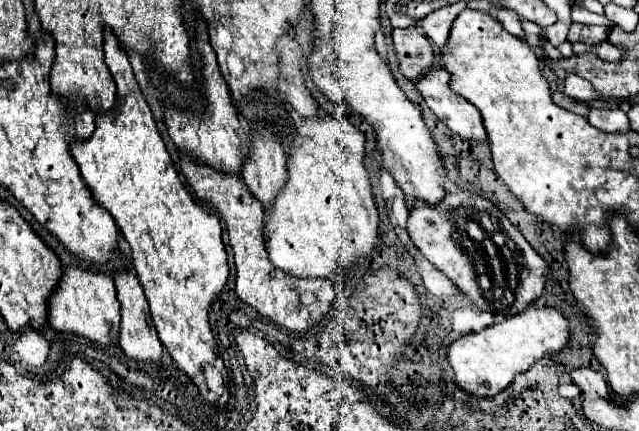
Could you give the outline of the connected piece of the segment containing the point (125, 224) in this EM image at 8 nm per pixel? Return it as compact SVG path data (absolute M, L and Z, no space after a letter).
M104 27L104 53L118 89L116 105L96 117L96 131L90 139L76 139L76 143L72 143L72 157L94 193L94 199L108 209L132 249L132 263L148 299L152 323L160 341L176 365L196 383L202 397L224 407L228 403L228 389L224 395L212 397L206 389L202 367L202 363L212 363L226 375L208 321L210 305L228 281L220 221L216 213L200 205L182 185L156 129L150 107L142 97L128 55L110 27Z

